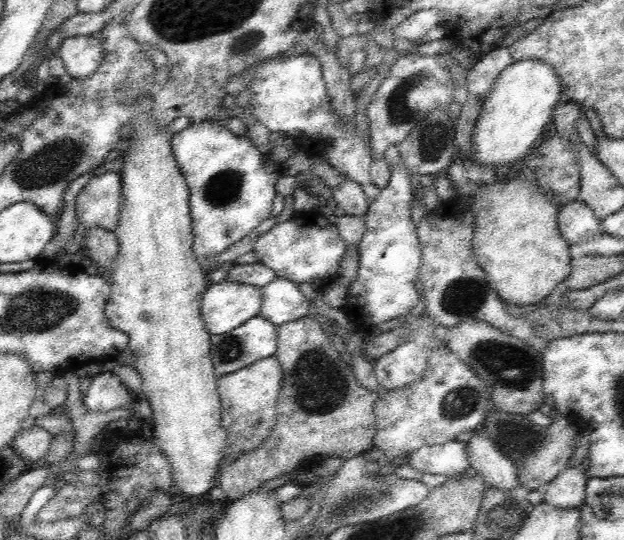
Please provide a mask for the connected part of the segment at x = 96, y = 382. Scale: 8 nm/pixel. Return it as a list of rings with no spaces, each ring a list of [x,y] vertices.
[[[97,373],[83,396],[84,404],[89,411],[111,411],[114,408],[127,407],[132,400],[131,392],[113,373]]]

